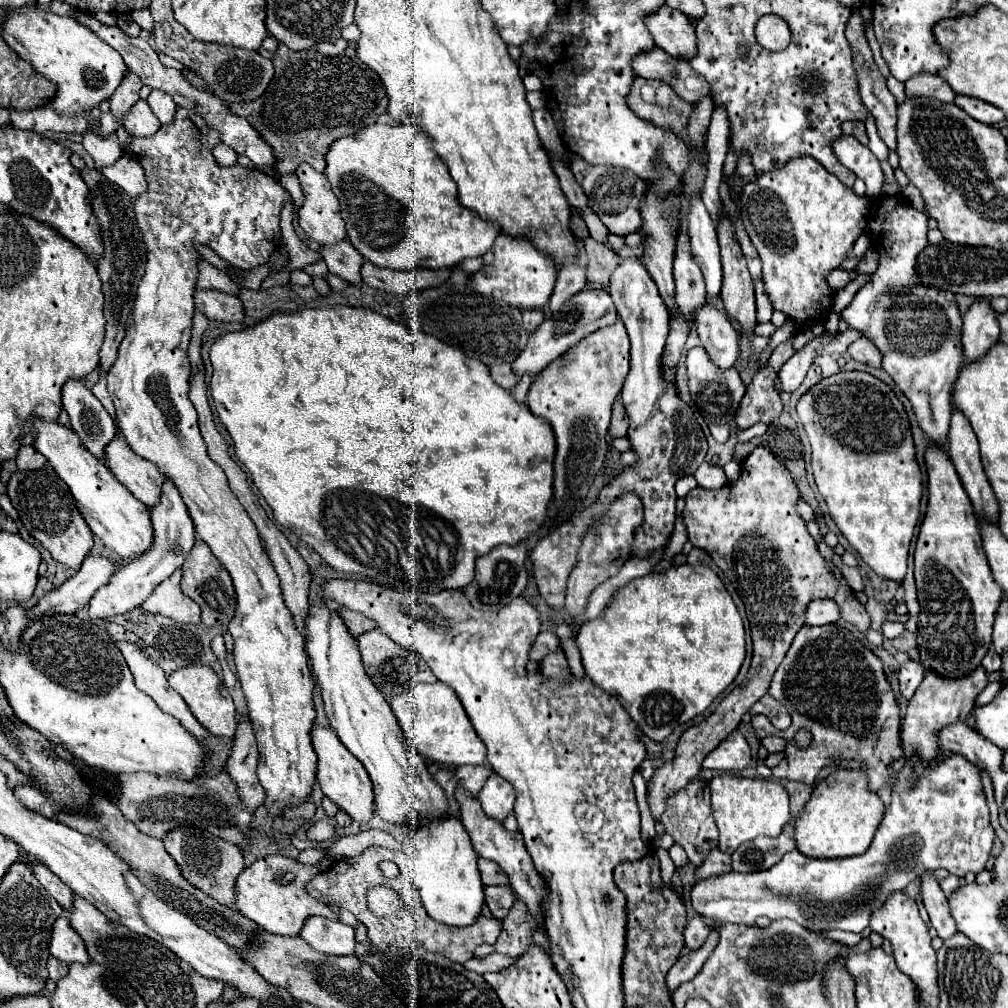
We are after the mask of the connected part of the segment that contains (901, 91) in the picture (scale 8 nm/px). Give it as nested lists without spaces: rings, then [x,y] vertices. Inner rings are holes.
[[[889,76],[886,80],[887,87],[894,95],[897,104],[899,105],[905,100],[905,86],[904,83],[899,82],[893,76]]]

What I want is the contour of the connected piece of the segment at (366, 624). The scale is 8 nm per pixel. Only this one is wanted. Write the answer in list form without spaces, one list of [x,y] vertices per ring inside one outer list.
[[[341,608],[341,610],[339,610],[339,616],[343,618],[343,622],[345,622],[349,634],[355,636],[355,638],[361,636],[363,632],[375,628],[373,620],[369,620],[367,616],[361,616],[361,614],[357,614],[357,612],[349,612],[347,608]]]

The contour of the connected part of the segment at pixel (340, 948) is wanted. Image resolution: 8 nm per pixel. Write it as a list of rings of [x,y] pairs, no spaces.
[[[313,916],[305,922],[301,938],[309,942],[311,948],[325,954],[355,954],[355,930],[343,922],[331,922],[327,918]]]

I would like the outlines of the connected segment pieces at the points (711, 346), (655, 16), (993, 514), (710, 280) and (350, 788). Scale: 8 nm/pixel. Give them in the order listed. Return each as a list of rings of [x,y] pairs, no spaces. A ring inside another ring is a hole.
[[[705,304],[705,308],[697,310],[695,326],[711,362],[721,370],[735,368],[739,356],[739,334],[731,326],[729,316],[713,304]]]
[[[663,4],[657,12],[647,14],[643,22],[651,32],[655,46],[671,56],[685,56],[685,60],[693,58],[693,52],[697,50],[695,26],[689,24],[689,18],[681,10]]]
[[[953,410],[953,418],[951,418],[951,428],[949,428],[949,452],[951,452],[951,460],[955,464],[955,470],[963,482],[963,488],[967,490],[973,508],[977,512],[977,518],[981,522],[989,522],[989,524],[997,524],[997,516],[999,516],[999,506],[997,506],[997,498],[991,490],[991,484],[983,472],[983,464],[979,458],[979,440],[975,436],[975,432],[971,430],[969,422],[965,422],[965,416],[961,416],[961,412]]]
[[[701,198],[693,200],[693,210],[689,210],[689,216],[687,216],[687,232],[691,238],[691,252],[707,282],[709,302],[715,302],[721,296],[723,268],[719,258],[717,232],[709,212],[701,204]]]
[[[315,726],[311,730],[313,748],[317,754],[317,784],[323,790],[323,794],[333,800],[343,812],[347,812],[351,818],[359,822],[367,822],[373,814],[373,790],[371,780],[367,772],[363,770],[363,764],[341,744],[337,734],[331,728]]]

